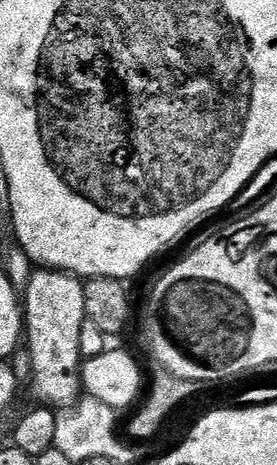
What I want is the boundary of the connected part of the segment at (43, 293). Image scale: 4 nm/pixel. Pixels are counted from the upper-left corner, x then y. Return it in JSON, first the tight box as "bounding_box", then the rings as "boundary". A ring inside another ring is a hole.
{"bounding_box":[22,270,86,410],"boundary":[[[36,270],[28,280],[28,289],[22,292],[22,315],[26,329],[26,351],[32,364],[30,381],[32,392],[39,403],[56,410],[67,410],[77,403],[82,396],[82,357],[78,350],[81,328],[86,319],[84,310],[83,283],[77,277],[59,270]]]}

